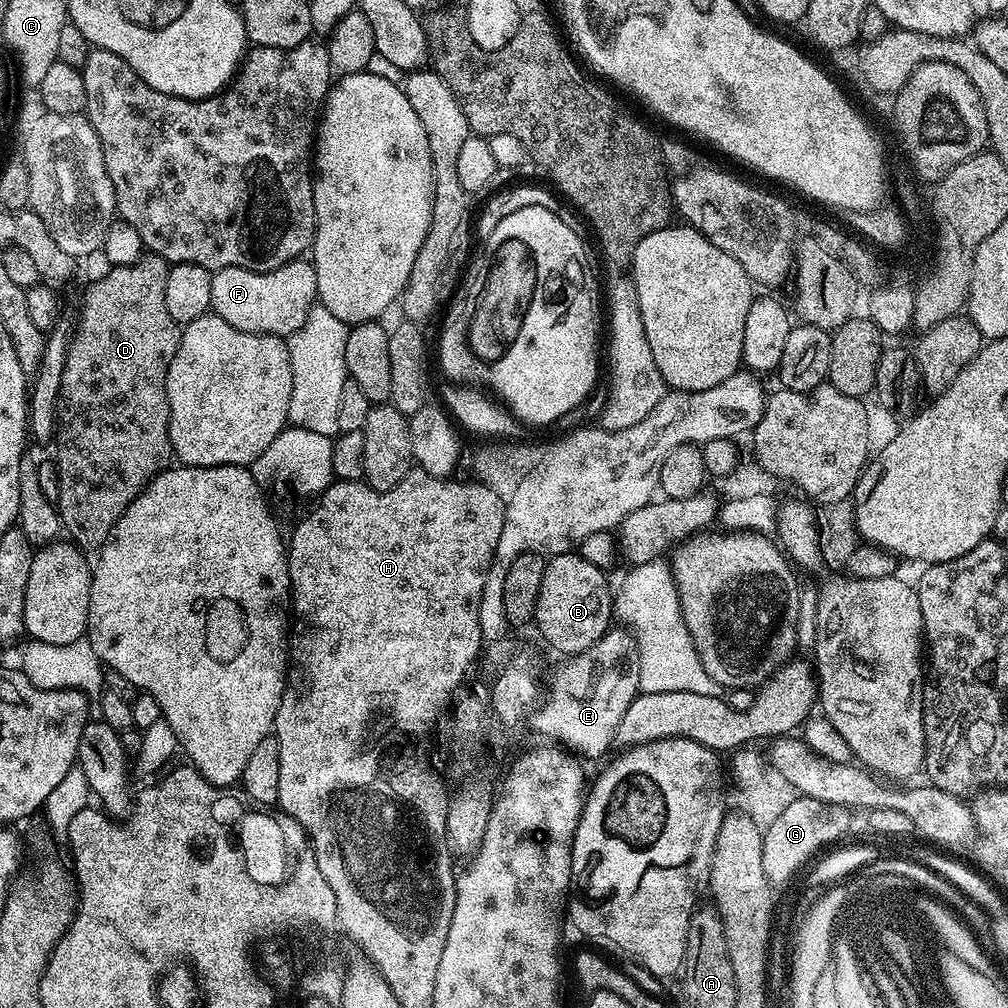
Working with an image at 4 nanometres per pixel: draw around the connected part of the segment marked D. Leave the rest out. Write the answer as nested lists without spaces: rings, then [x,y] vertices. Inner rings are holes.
[[[145,255],[131,266],[112,266],[105,276],[100,276],[84,294],[84,306],[80,310],[80,326],[71,333],[71,341],[66,354],[66,366],[62,373],[61,390],[58,409],[58,427],[55,429],[54,447],[56,456],[54,463],[58,470],[58,498],[54,501],[60,511],[60,522],[63,531],[68,532],[67,539],[81,550],[99,550],[112,528],[122,518],[122,514],[134,498],[154,479],[158,473],[165,472],[173,463],[172,443],[168,437],[170,426],[170,402],[166,398],[166,370],[170,370],[170,362],[180,345],[181,325],[170,318],[166,311],[166,274],[170,265],[161,256]]]

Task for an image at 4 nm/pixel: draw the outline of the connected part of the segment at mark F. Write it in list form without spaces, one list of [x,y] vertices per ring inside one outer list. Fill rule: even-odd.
[[[308,258],[291,260],[269,272],[221,268],[212,272],[211,311],[230,322],[234,330],[289,338],[302,327],[307,315],[318,304],[317,290],[318,278],[312,261]]]

